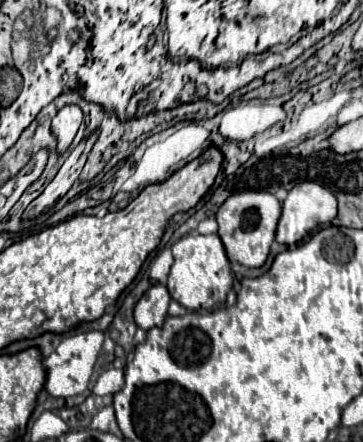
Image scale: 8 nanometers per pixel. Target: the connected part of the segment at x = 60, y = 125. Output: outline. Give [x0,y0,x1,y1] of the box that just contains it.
[51,104,83,154]

